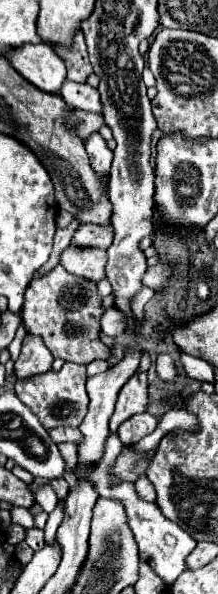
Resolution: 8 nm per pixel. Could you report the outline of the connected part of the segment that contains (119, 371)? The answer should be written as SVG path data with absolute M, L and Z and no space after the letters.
M135 344L129 346L129 354L117 364L117 366L111 366L111 370L103 372L103 374L97 374L93 378L87 378L87 396L89 396L89 406L87 406L87 416L83 418L81 426L79 426L79 432L81 432L81 442L77 444L77 464L79 466L85 466L85 468L91 468L95 466L101 458L103 458L103 452L105 452L105 440L109 436L109 418L111 418L111 410L115 408L115 398L121 390L121 386L135 374L137 366L139 366L139 360L141 360L141 352Z

